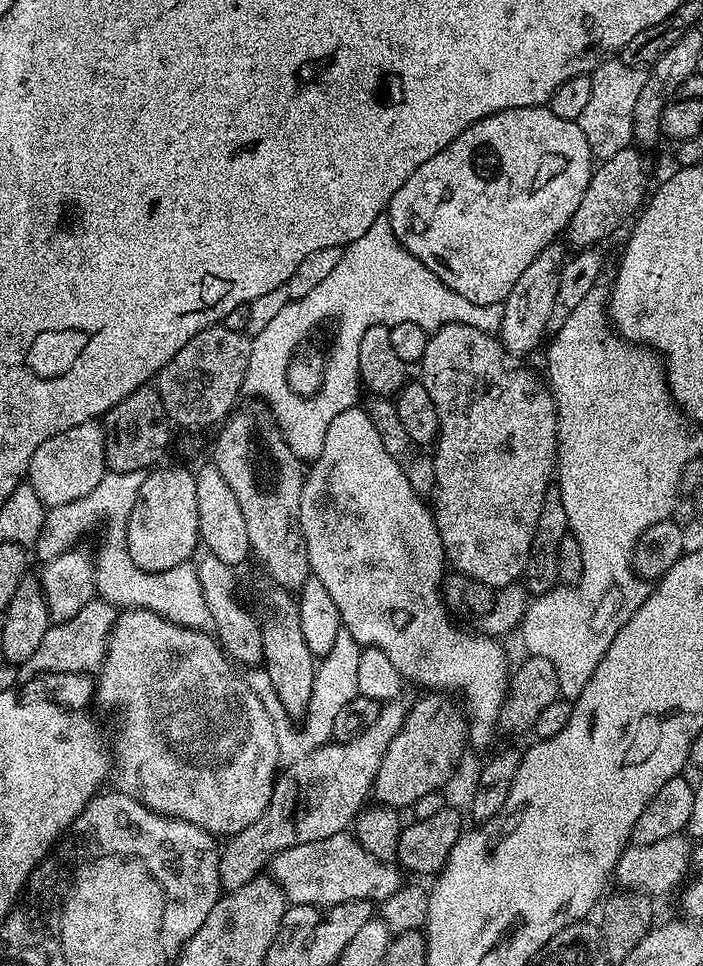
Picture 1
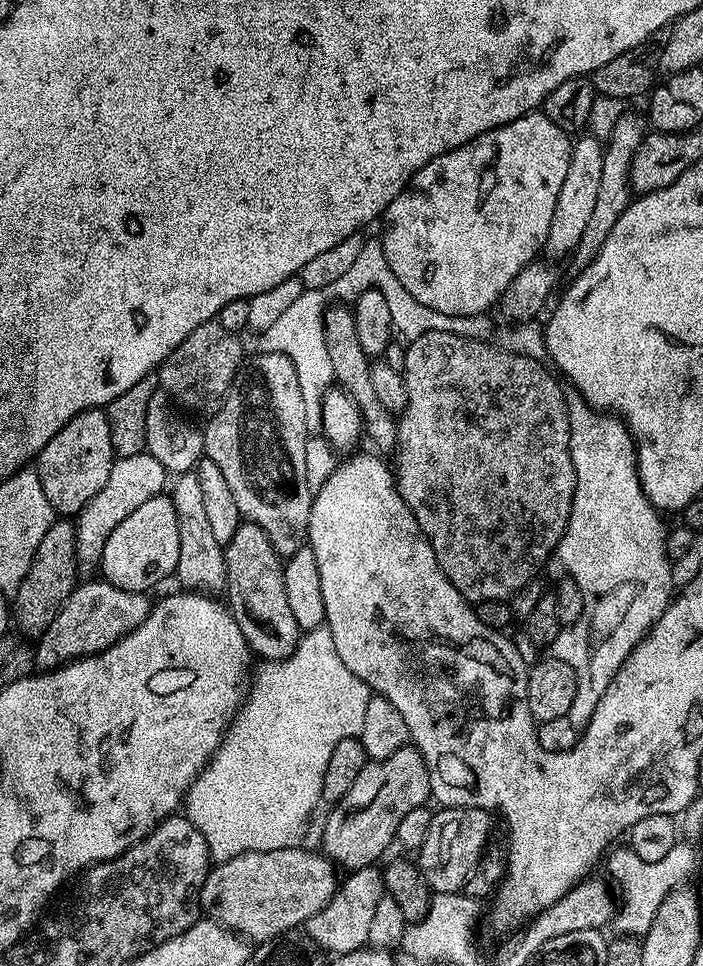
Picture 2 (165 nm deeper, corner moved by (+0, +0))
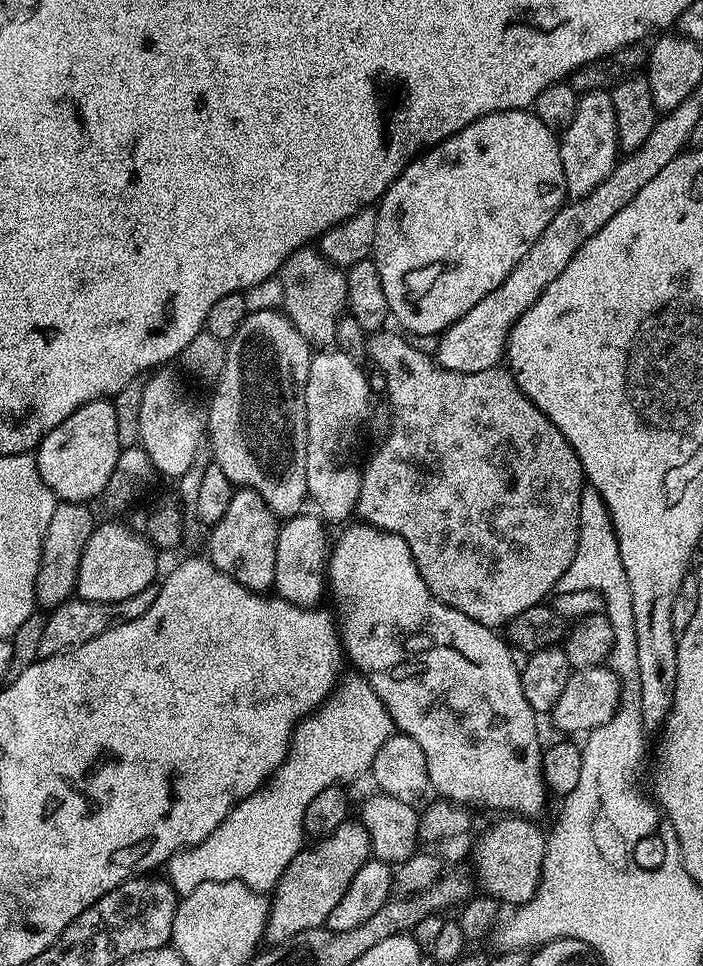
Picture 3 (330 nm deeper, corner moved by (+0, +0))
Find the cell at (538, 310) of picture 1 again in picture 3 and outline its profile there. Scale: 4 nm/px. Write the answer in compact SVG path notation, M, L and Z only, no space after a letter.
M611 91L583 93L574 114L574 122L570 122L570 126L559 133L558 139L567 195L575 198L590 194L590 190L605 180L618 163L618 118L614 118Z

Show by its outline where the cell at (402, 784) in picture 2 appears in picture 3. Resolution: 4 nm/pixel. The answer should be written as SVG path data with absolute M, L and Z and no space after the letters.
M352 818L338 826L334 834L321 836L301 848L276 883L268 906L267 939L272 944L280 944L294 934L302 934L302 930L325 927L330 918L330 910L338 906L342 894L346 894L346 886L354 882L354 874L362 870L362 866L371 856L368 831L364 829L363 823Z

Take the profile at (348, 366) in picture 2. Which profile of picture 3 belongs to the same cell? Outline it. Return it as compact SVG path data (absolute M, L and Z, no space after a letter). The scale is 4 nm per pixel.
M315 247L299 248L286 258L280 267L278 281L284 295L282 311L288 321L312 346L332 346L341 316L345 315L348 302L348 277L345 269L338 268Z

